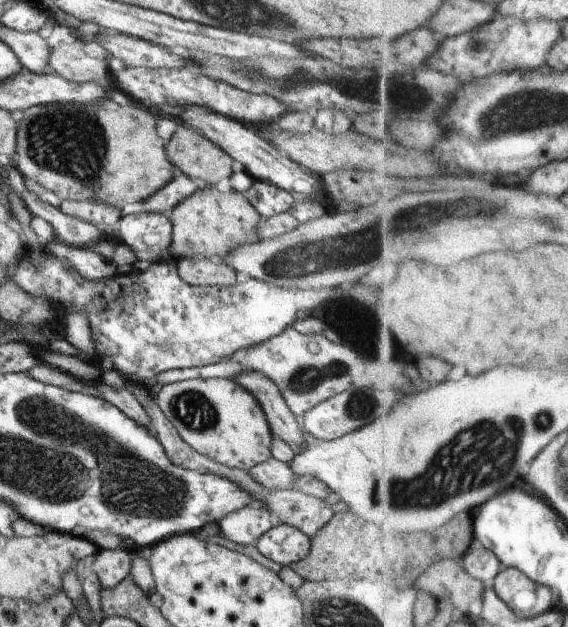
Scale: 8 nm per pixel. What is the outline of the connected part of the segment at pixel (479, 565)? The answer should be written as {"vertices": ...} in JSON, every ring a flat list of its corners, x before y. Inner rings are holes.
{"vertices":[[473,539,465,554,461,557,467,572,484,583,493,583,503,569,502,560,480,540]]}

